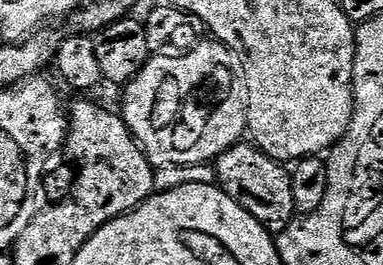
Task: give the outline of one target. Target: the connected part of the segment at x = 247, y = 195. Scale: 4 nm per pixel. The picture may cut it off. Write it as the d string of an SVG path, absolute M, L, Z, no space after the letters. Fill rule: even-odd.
M246 140L230 146L216 160L217 185L274 236L287 230L296 218L290 176L291 171L283 163L268 157L263 150Z

